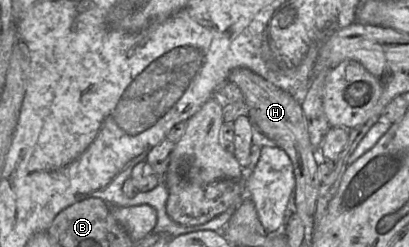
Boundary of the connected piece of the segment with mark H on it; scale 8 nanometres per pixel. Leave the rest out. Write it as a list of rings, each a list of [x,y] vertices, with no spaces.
[[[238,67],[228,74],[228,82],[236,84],[244,95],[247,116],[254,128],[283,149],[290,158],[295,177],[294,211],[313,215],[320,187],[314,148],[308,134],[301,104],[288,92],[276,87],[248,68]]]

